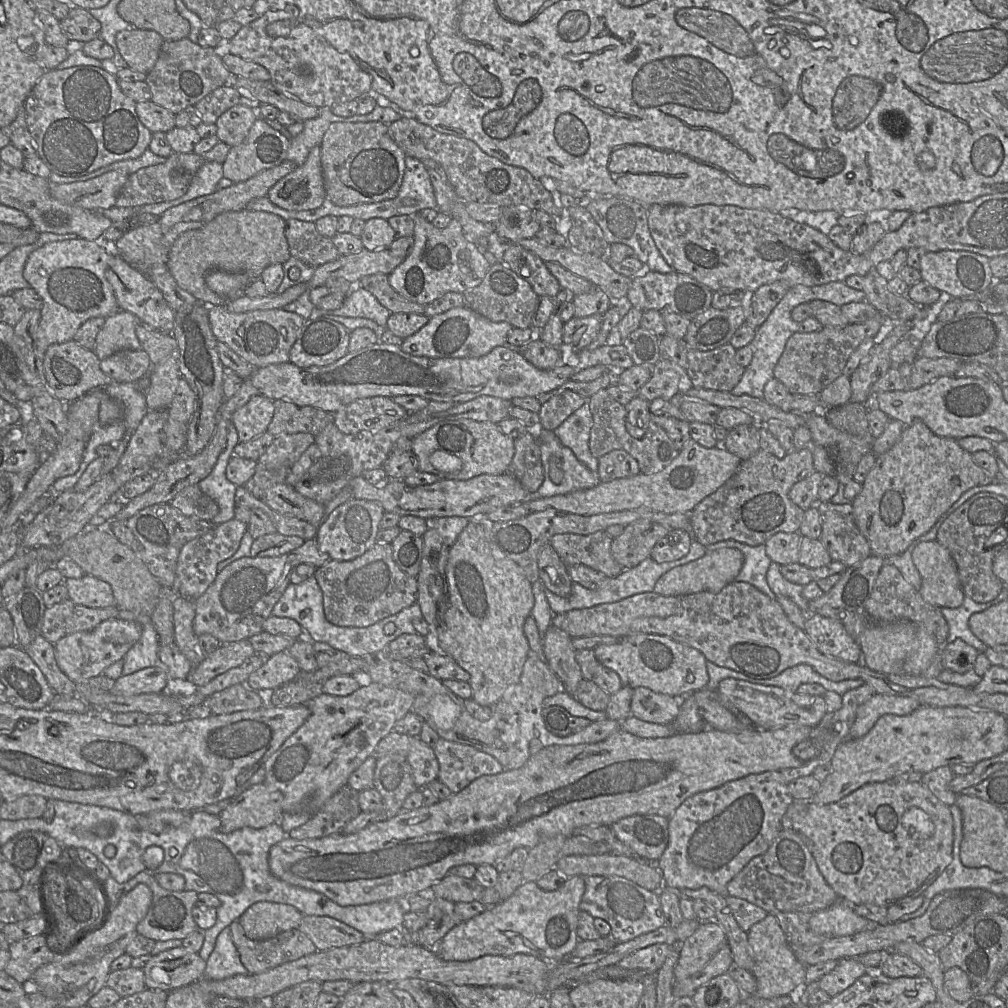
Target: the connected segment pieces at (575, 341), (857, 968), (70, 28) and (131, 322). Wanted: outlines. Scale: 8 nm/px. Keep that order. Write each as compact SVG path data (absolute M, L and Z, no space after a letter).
M601 315L584 318L573 317L563 325L563 345L568 353L578 353L587 348L601 328Z
M842 958L834 970L820 978L819 988L833 997L866 973L868 969L857 958Z
M71 7L60 27L69 41L85 43L100 37L100 22L84 8Z
M118 310L108 316L96 337L94 353L103 360L124 350L141 350L136 336L136 327L141 324L138 318L127 311Z

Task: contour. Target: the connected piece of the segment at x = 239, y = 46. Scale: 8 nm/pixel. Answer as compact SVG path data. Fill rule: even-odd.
M295 5L268 10L241 27L230 40L230 53L263 66L270 73L270 81L277 89L318 109L330 109L372 93L371 76L360 68L349 53L337 51L312 28L296 23L298 15L299 9ZM280 20L295 22L295 25L286 37L270 37L266 32L267 25Z

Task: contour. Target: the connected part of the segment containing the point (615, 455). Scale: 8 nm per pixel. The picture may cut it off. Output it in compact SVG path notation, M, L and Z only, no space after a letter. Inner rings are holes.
M616 449L598 458L597 474L600 481L637 475L640 472L638 462L625 450Z

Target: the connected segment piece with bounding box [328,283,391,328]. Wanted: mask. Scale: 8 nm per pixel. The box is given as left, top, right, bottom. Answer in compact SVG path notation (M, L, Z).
M359 283L352 286L340 308L328 312L331 315L341 317L367 318L384 328L391 314L387 308L379 303L373 294L360 287Z

